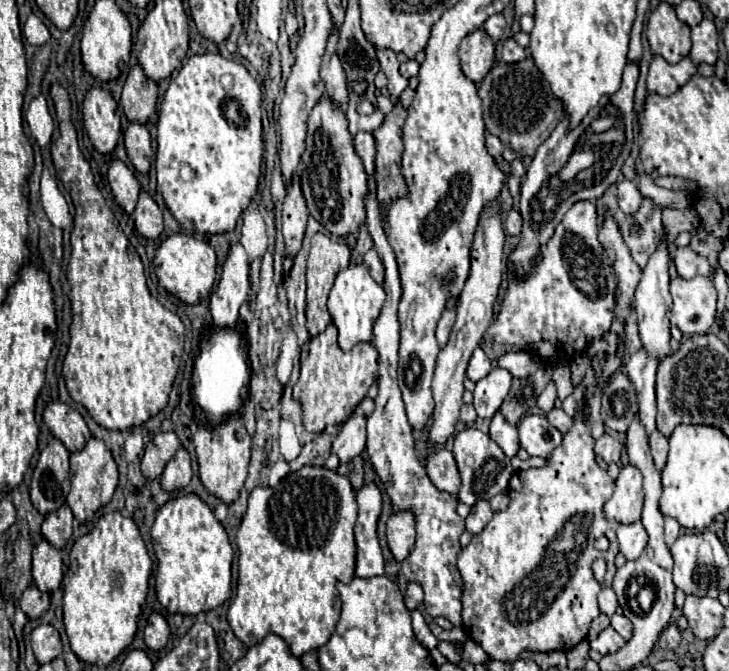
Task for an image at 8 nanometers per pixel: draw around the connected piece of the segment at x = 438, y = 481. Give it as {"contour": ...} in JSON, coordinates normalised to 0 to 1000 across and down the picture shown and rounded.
{"contour":[[[601,669],[587,681],[584,690],[587,711],[593,720],[612,735],[626,738],[631,732],[631,705],[626,699],[626,684],[620,681],[620,672],[615,669]]]}

